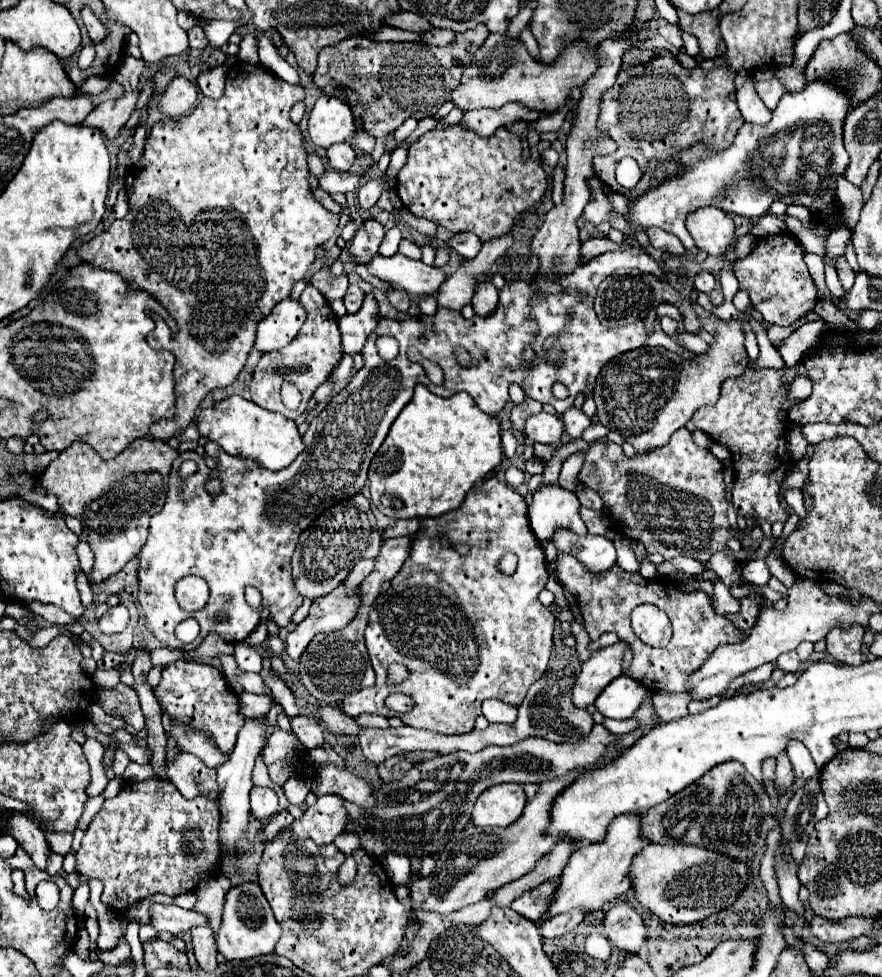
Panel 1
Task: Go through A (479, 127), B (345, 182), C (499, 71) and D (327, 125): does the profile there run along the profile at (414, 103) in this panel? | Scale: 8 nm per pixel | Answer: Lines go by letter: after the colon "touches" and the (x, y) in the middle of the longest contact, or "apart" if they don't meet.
A: apart
B: apart
C: touches (468, 65)
D: touches (334, 96)

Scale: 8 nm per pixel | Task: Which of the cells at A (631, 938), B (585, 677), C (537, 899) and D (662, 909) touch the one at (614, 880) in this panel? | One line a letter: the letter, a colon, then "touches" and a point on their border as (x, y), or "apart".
A: touches (611, 904)
B: apart
C: touches (552, 899)
D: touches (631, 863)

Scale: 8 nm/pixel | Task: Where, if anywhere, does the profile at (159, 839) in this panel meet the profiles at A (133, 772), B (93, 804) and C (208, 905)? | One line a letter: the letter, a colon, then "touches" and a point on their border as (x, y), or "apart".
A: touches (141, 780)
B: touches (96, 813)
C: touches (207, 880)

